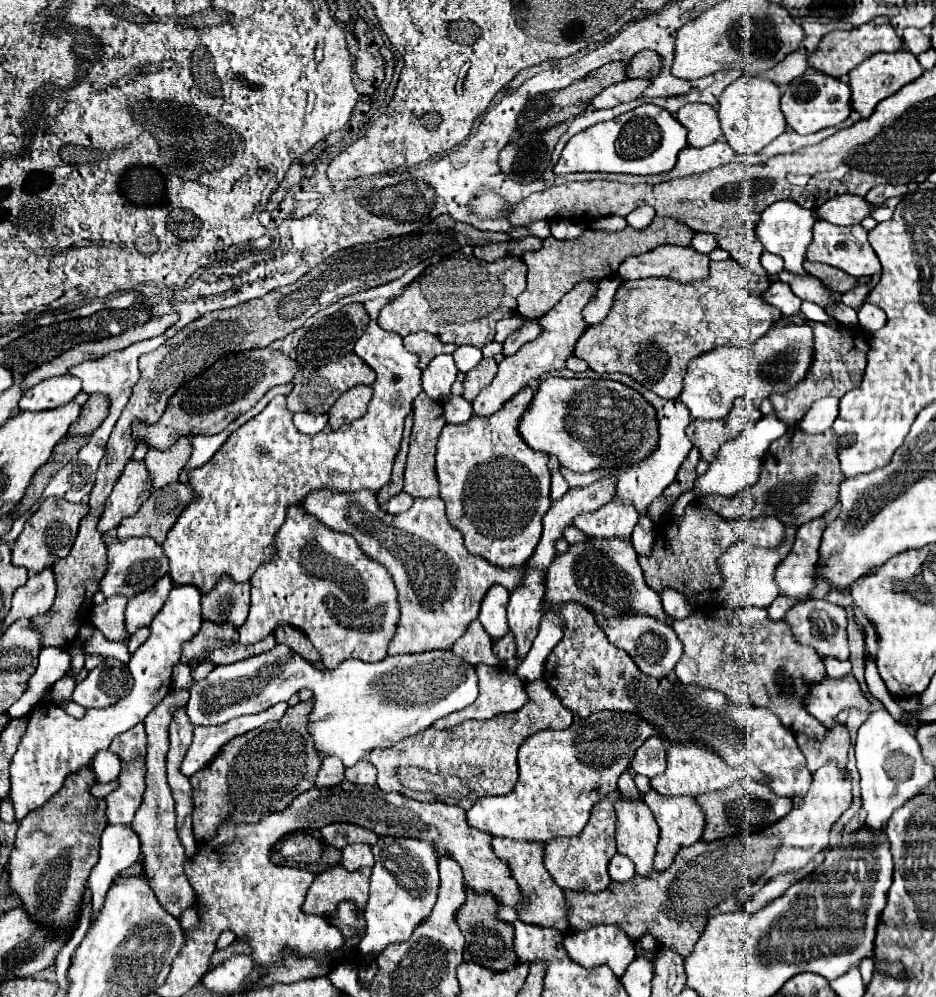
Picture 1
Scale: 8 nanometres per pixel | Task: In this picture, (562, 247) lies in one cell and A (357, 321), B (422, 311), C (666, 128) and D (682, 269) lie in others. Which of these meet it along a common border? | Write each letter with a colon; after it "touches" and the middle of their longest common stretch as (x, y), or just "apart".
A: apart
B: touches (525, 286)
C: apart
D: touches (651, 250)

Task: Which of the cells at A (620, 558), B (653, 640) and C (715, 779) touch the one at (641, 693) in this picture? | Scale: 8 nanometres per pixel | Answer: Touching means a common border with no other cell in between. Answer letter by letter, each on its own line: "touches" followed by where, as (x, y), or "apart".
A: touches (572, 600)
B: touches (626, 652)
C: touches (711, 749)

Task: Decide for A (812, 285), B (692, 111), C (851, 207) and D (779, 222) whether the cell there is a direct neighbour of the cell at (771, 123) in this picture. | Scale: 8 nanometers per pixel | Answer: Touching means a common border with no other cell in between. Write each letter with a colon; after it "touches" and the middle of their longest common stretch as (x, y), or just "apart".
A: apart
B: touches (718, 119)
C: apart
D: apart

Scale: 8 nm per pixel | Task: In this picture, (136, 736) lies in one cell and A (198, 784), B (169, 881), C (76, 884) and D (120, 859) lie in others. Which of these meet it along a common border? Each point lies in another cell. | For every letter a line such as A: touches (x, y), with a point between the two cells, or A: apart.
A: apart
B: touches (145, 774)
C: touches (105, 810)
D: touches (119, 823)

